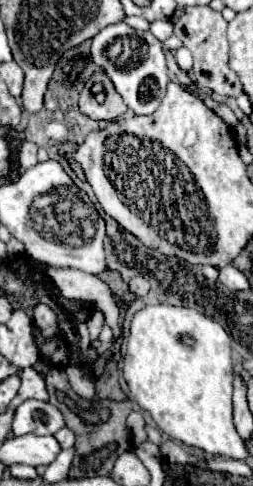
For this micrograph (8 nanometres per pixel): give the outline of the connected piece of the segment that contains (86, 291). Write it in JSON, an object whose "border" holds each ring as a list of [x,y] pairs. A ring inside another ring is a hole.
{"border":[[[47,267],[47,275],[53,279],[57,289],[67,299],[81,299],[97,305],[107,319],[107,325],[117,327],[121,311],[117,309],[117,301],[107,283],[103,283],[97,275],[83,273],[79,269],[53,269]]]}

